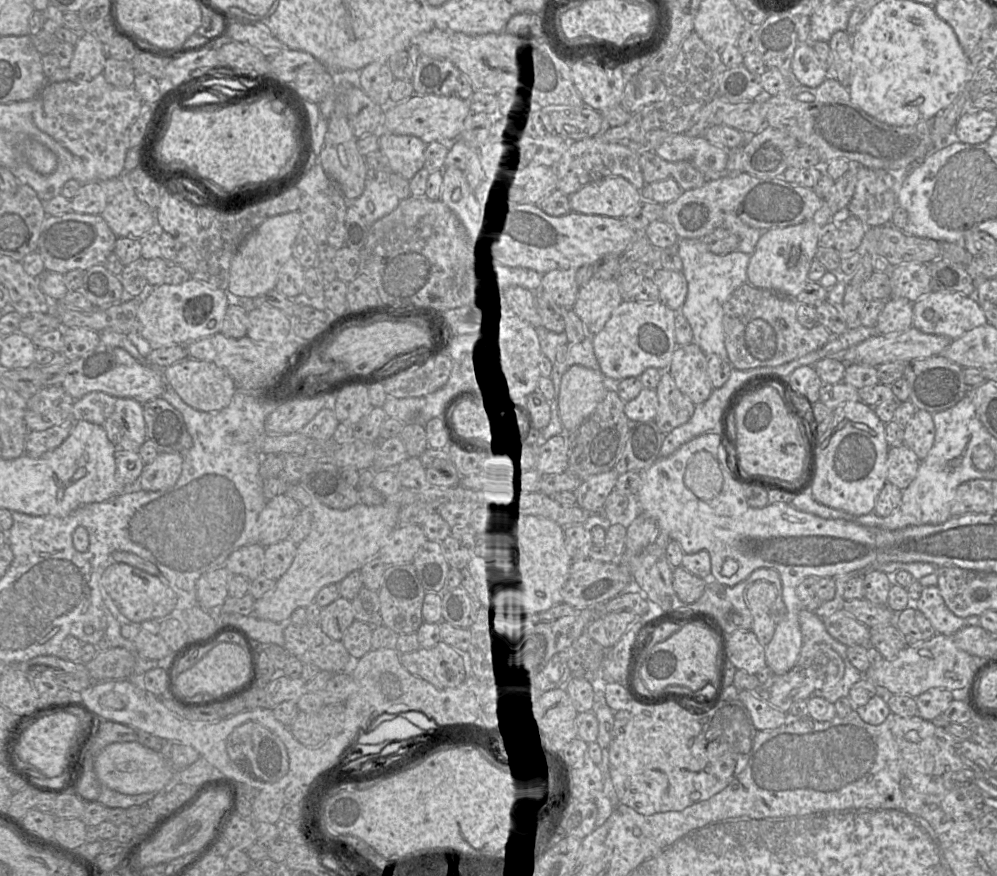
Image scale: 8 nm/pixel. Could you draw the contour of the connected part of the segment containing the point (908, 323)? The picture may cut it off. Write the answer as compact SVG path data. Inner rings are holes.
M890 298L875 325L879 334L901 332L912 327L913 303L905 298Z

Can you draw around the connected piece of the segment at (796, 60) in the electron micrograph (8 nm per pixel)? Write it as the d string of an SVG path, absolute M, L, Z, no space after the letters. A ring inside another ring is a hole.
M799 42L792 60L792 72L800 85L818 87L828 78L828 71L810 43Z

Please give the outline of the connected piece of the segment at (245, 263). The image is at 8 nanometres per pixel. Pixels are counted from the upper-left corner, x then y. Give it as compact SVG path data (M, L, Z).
M291 211L267 218L242 242L229 269L227 291L240 298L255 298L275 289L284 263L292 257L292 246L301 228L301 214Z

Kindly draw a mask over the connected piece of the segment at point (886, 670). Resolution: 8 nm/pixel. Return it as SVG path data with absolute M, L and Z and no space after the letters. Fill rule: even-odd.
M936 633L928 640L906 646L893 660L869 667L865 674L876 686L885 687L893 694L916 698L934 688L957 693L971 688L975 664L981 659L960 649L952 636Z

